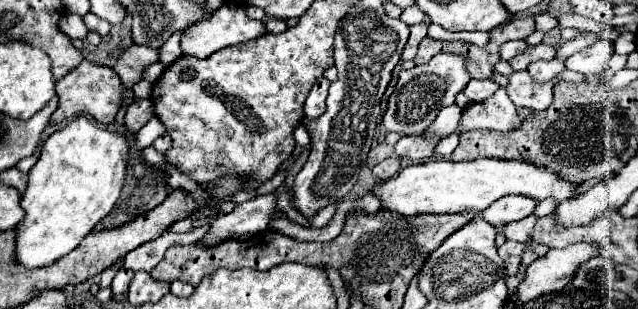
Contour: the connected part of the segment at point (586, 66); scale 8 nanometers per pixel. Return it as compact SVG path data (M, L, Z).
M597 40L595 44L583 48L581 52L573 54L571 58L565 60L565 66L573 72L581 72L581 74L601 74L607 64L609 58L613 56L615 46L609 40Z

